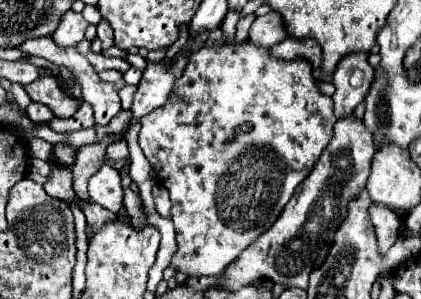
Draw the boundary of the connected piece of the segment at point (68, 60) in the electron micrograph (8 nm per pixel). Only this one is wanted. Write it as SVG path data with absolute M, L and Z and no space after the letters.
M38 37L38 39L24 41L22 45L18 45L18 49L24 51L26 55L36 55L36 57L42 57L42 59L46 59L46 61L58 65L58 67L68 69L68 71L72 73L74 81L76 81L76 83L80 85L80 89L82 89L82 99L92 105L96 123L108 125L110 119L122 109L122 105L118 107L118 91L120 91L120 87L124 87L124 80L120 80L120 83L104 83L104 81L100 81L100 77L98 77L98 73L94 71L94 67L86 61L86 57L82 57L82 55L76 51L76 47L58 47L58 45L52 41L52 37Z

